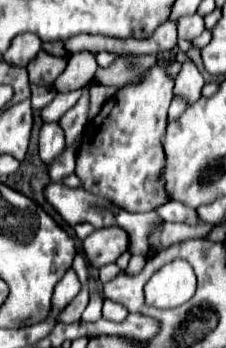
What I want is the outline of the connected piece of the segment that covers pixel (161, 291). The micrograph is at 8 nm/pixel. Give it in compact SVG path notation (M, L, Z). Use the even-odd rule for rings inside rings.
M185 260L159 268L145 284L145 302L155 308L175 308L195 294L195 272Z

